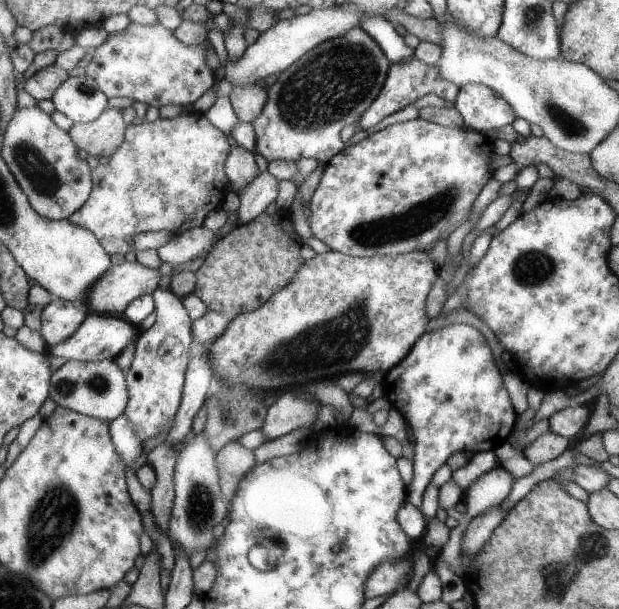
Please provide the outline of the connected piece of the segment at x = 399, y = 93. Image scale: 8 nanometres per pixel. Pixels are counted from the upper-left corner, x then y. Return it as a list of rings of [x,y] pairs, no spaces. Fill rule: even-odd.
[[[415,56],[402,62],[391,63],[389,77],[385,80],[384,88],[382,88],[378,98],[369,106],[369,110],[357,122],[360,131],[372,128],[392,113],[403,109],[410,103],[414,103],[415,100],[430,94],[430,92],[446,101],[452,102],[457,100],[460,87],[455,82],[443,79],[436,65],[426,64],[422,62],[422,59]]]

